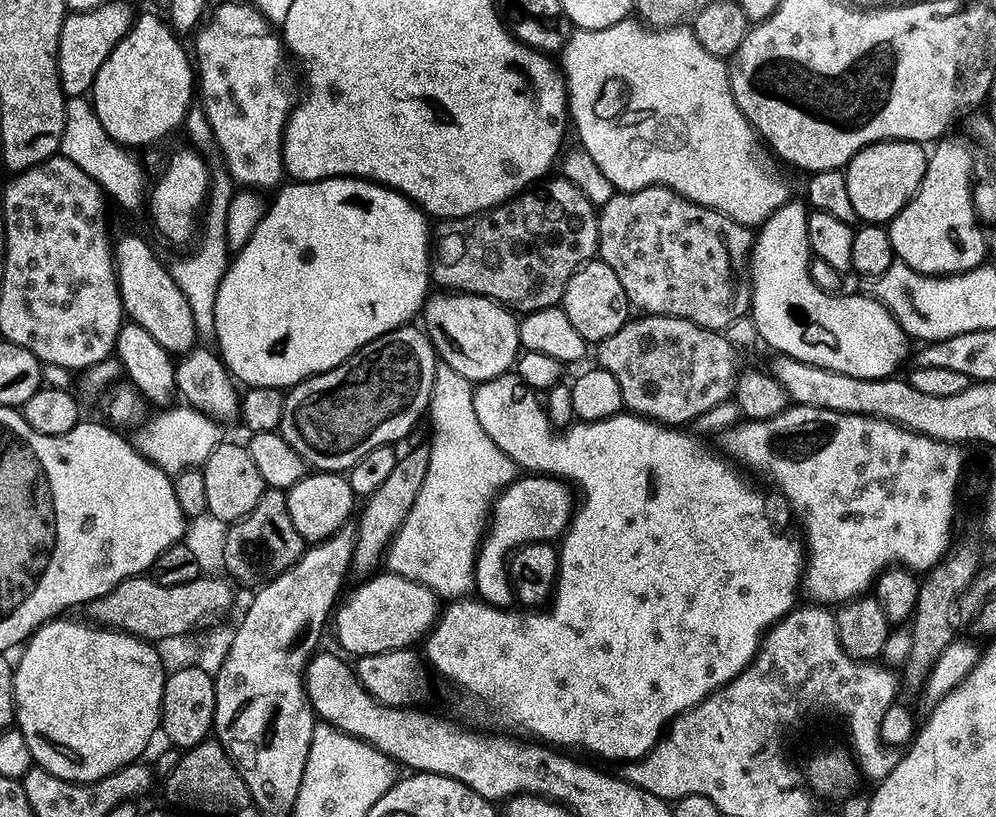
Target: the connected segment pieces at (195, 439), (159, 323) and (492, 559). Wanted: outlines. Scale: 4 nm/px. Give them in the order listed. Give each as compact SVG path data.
M180 406L177 412L160 410L148 424L148 436L140 432L134 436L136 448L152 464L169 474L185 472L188 468L200 468L210 458L210 454L222 443L221 425L197 408Z
M124 236L114 244L116 257L116 281L122 298L125 317L131 323L142 326L158 346L162 346L170 354L183 354L197 347L198 337L194 326L194 314L190 311L190 302L186 302L186 294L178 290L178 282L169 274L165 261L156 257L156 252L140 236Z
M543 474L521 475L500 491L492 503L490 519L476 553L474 592L479 599L496 608L506 608L513 603L508 577L509 557L526 544L556 542L563 537L574 511L571 491L573 489L563 479Z

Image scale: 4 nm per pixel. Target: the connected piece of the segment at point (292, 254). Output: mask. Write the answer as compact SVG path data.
M332 176L328 180L286 184L276 192L281 191L272 202L270 200L264 217L250 234L249 241L242 246L240 252L231 257L226 274L218 286L218 298L214 302L214 340L215 343L220 343L218 355L223 360L225 368L241 385L244 383L244 386L254 388L287 390L310 376L337 368L342 361L350 358L374 338L415 321L412 319L415 316L417 319L421 315L424 302L430 295L430 220L407 196L394 188L385 188L382 184L350 176Z

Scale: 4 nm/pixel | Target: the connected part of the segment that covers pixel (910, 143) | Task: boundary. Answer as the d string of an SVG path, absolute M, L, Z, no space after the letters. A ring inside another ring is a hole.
M883 140L860 148L843 169L846 191L857 217L869 224L887 225L916 193L926 174L928 152L913 140Z

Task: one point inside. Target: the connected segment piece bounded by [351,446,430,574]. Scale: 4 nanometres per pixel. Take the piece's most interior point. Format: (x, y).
(384, 511)

